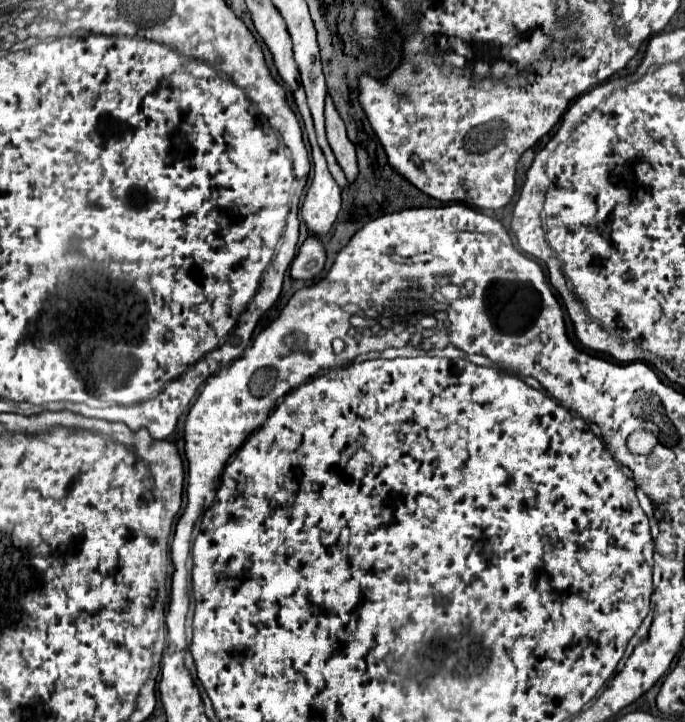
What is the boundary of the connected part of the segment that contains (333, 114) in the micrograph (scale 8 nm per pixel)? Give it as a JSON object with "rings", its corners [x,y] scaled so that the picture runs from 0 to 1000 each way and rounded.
{"rings":[[[476,134],[476,184],[479,184],[479,198],[493,220],[493,229],[499,231],[505,242],[505,251],[517,253],[523,245],[520,209],[517,209],[517,201],[511,201],[511,193],[505,190],[502,168],[496,165],[493,154],[488,151],[482,134]]]}

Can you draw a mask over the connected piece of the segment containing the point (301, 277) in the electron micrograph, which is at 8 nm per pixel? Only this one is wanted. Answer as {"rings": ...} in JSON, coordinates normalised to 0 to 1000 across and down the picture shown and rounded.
{"rings":[[[450,328],[423,367],[423,384],[432,389],[453,389],[473,373],[476,350],[461,328]]]}

